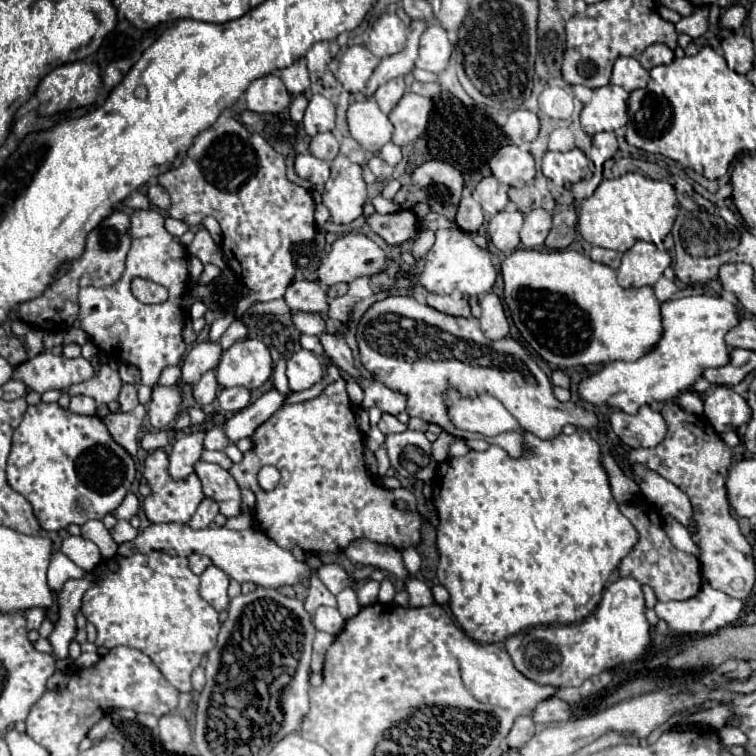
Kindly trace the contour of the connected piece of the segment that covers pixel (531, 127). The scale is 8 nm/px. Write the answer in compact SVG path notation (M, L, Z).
M517 109L509 115L507 123L503 125L503 131L515 145L521 145L525 141L535 141L539 133L539 119L535 113L527 109Z

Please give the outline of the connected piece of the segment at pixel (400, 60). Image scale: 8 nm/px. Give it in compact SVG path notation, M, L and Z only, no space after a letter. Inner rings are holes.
M411 21L405 49L399 51L399 53L395 53L395 57L385 57L385 59L381 59L381 63L379 63L377 69L373 71L371 79L367 81L365 99L369 99L369 97L377 91L377 87L381 87L383 83L391 81L393 77L405 77L407 73L411 73L413 63L415 63L415 57L417 57L419 37L421 37L423 29L427 29L427 23L425 23L425 21Z

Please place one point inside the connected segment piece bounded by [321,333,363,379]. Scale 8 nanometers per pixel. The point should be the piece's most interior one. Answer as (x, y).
(335, 347)

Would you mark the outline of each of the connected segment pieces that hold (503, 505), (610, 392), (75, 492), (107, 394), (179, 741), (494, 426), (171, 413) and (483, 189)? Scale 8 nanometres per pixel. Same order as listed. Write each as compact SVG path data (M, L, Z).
M577 429L573 435L557 435L551 439L539 439L533 433L525 433L525 445L529 447L529 453L525 453L519 459L511 459L503 449L497 445L491 445L487 451L469 451L463 457L449 457L443 463L439 463L435 471L435 479L431 481L433 487L433 505L439 515L439 531L437 531L437 547L439 547L439 567L437 577L441 585L447 587L451 593L451 611L461 625L461 629L479 643L501 643L507 637L537 625L551 625L551 623L579 623L585 617L593 613L593 609L599 605L603 597L603 587L611 573L617 569L621 559L631 551L631 547L637 541L637 531L631 525L631 521L619 511L609 485L607 469L603 467L601 451L597 441L583 429Z
M691 295L683 299L665 301L661 305L663 335L649 353L637 361L611 361L601 365L595 373L581 379L577 393L581 399L597 407L615 407L625 413L637 413L641 405L653 401L669 401L687 391L707 367L719 367L729 361L729 347L725 343L727 329L739 321L737 307L723 297Z
M37 403L27 407L19 427L13 433L13 447L7 459L7 483L33 505L41 529L59 531L71 523L83 525L89 519L103 519L107 513L113 513L119 507L133 481L133 457L111 439L105 423L99 417L75 415L61 409L57 403Z
M103 365L93 379L73 385L73 395L87 395L97 403L111 403L117 399L119 389L121 389L119 373L113 371L109 365Z
M167 713L159 719L159 739L167 751L183 753L191 743L191 731L185 717L179 713Z
M451 387L451 389L445 391L445 405L447 405L449 419L451 419L451 423L457 429L475 431L475 433L481 433L485 437L495 437L495 435L505 433L505 431L519 431L519 433L523 433L523 429L519 427L515 417L511 413L507 413L503 403L497 401L495 397L491 397L489 393L479 393L477 397L463 397L457 389Z
M153 387L153 399L149 403L149 421L153 429L161 431L173 423L181 405L181 389L179 387Z
M493 175L479 181L479 185L473 191L473 197L481 203L487 217L493 217L495 213L503 211L507 201L509 201L507 199L507 187L501 185Z

